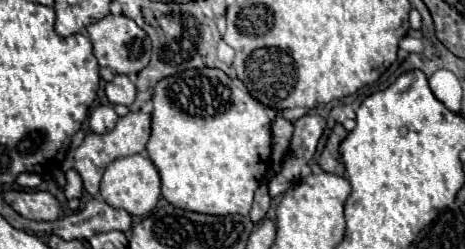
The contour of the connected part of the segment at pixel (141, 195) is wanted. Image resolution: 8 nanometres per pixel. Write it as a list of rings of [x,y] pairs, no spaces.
[[[147,154],[125,156],[125,158],[119,158],[107,166],[103,180],[101,180],[101,192],[99,194],[113,208],[123,208],[131,216],[147,216],[159,200],[161,178],[159,178],[155,164],[151,162],[151,158]]]

